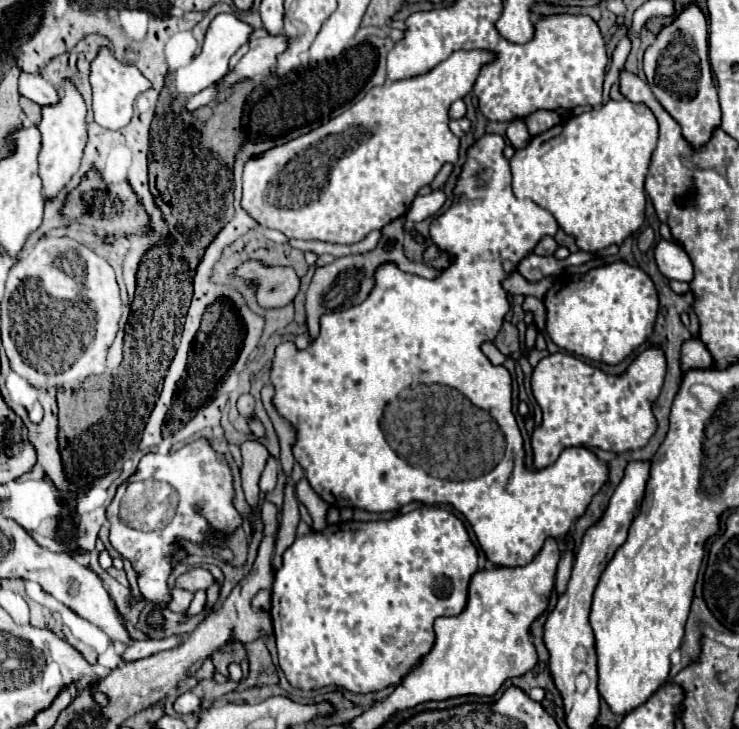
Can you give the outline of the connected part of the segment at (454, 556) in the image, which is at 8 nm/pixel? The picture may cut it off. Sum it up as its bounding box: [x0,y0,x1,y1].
[270,485,478,693]

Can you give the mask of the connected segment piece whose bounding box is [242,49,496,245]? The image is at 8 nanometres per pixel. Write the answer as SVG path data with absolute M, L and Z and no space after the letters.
M456 51L426 75L396 83L386 81L382 87L370 89L358 103L352 103L340 117L320 125L320 129L314 129L288 145L270 149L264 157L254 157L244 165L242 207L262 227L278 229L286 237L318 239L340 245L354 245L370 231L382 229L390 221L404 217L418 191L434 181L442 165L458 161L460 137L448 127L448 109L456 99L462 99L472 91L480 69L494 59L494 51Z

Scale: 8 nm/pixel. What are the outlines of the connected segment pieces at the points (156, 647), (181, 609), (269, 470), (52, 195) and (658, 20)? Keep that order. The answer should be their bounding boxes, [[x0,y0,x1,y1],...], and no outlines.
[[122,635,186,661],[170,587,192,613],[260,457,278,493],[38,81,86,199],[646,17,672,37]]

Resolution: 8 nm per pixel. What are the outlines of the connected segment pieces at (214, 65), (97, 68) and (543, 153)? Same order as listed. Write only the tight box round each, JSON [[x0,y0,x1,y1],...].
[[174,13,254,101],[90,49,150,131],[512,101,659,251]]

